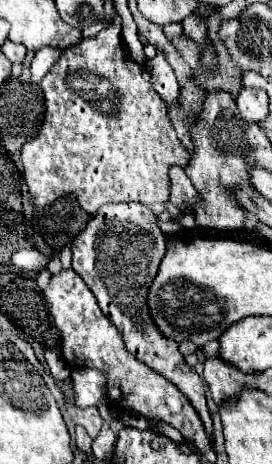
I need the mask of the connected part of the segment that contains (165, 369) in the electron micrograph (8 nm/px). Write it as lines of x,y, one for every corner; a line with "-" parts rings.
108,204
100,208
92,222
88,222
88,226
76,236
72,254
72,268
92,290
104,316
118,328
128,352
180,388
180,392
196,408
208,438
214,440
212,418
204,396
206,386
202,378
184,362
184,356
178,350
178,342
166,338
158,330
148,308
148,290
158,274
160,260
166,254
166,240
162,230
156,226
156,216
144,204

